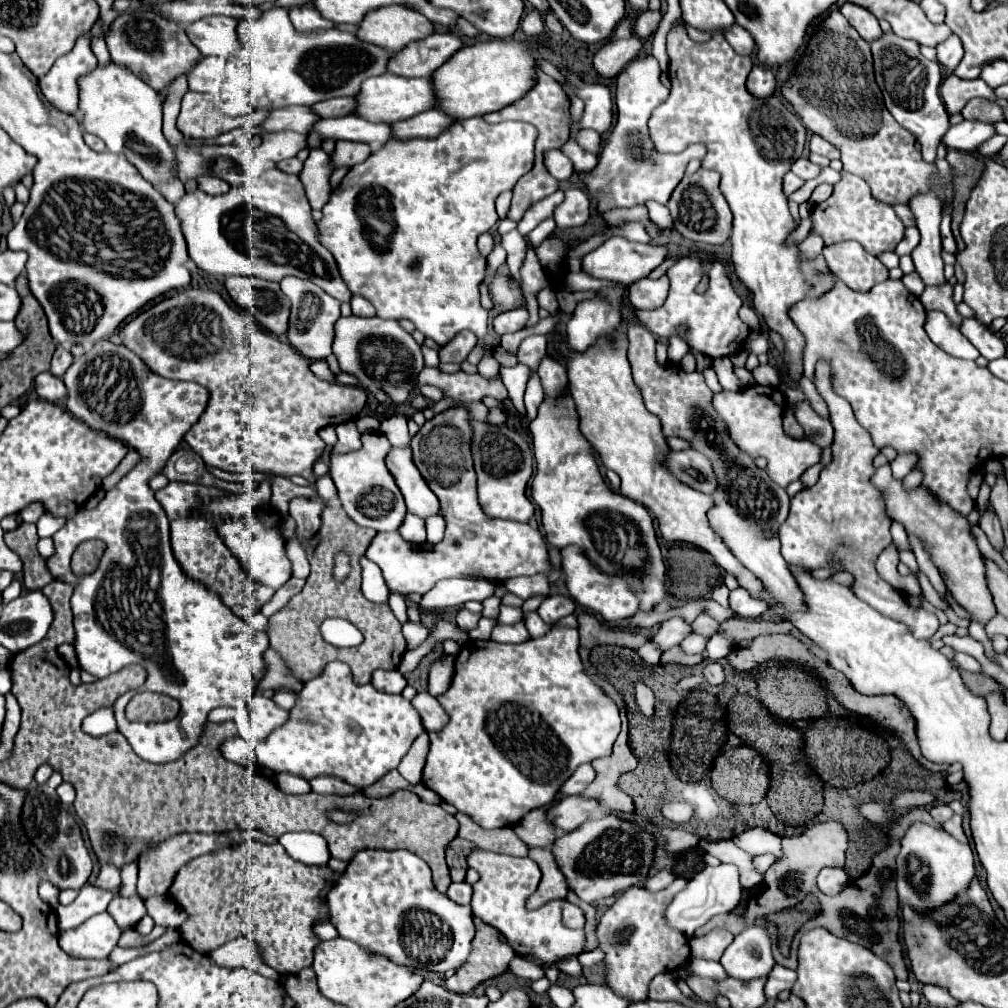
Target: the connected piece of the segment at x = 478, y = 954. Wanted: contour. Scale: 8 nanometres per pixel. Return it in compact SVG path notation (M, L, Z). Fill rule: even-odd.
M475 917L477 935L473 941L473 951L467 963L463 963L455 975L447 979L447 989L457 993L469 993L479 983L503 973L515 951L497 929Z

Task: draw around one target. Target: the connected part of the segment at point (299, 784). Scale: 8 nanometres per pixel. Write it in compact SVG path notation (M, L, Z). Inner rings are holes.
M279 773L277 775L277 787L283 793L289 793L289 795L301 795L301 793L309 791L309 783L305 779L289 775L289 773Z

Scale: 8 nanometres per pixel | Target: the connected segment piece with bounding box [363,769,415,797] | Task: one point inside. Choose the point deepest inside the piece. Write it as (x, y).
(392, 781)

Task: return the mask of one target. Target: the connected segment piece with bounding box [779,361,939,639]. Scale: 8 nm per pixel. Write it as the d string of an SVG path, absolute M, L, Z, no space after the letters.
M823 361L815 369L815 387L831 411L831 425L835 429L835 439L831 445L833 459L827 467L821 469L819 481L813 487L799 491L791 499L789 517L779 527L783 559L789 565L797 565L807 571L831 567L837 569L837 573L853 575L851 591L859 599L867 601L885 617L907 625L913 637L929 639L939 629L935 613L923 607L911 607L905 595L881 579L875 569L879 553L891 543L891 519L885 515L879 493L869 483L869 477L875 471L873 457L879 453L879 449L873 445L869 433L857 423L851 405L833 393L831 369Z

